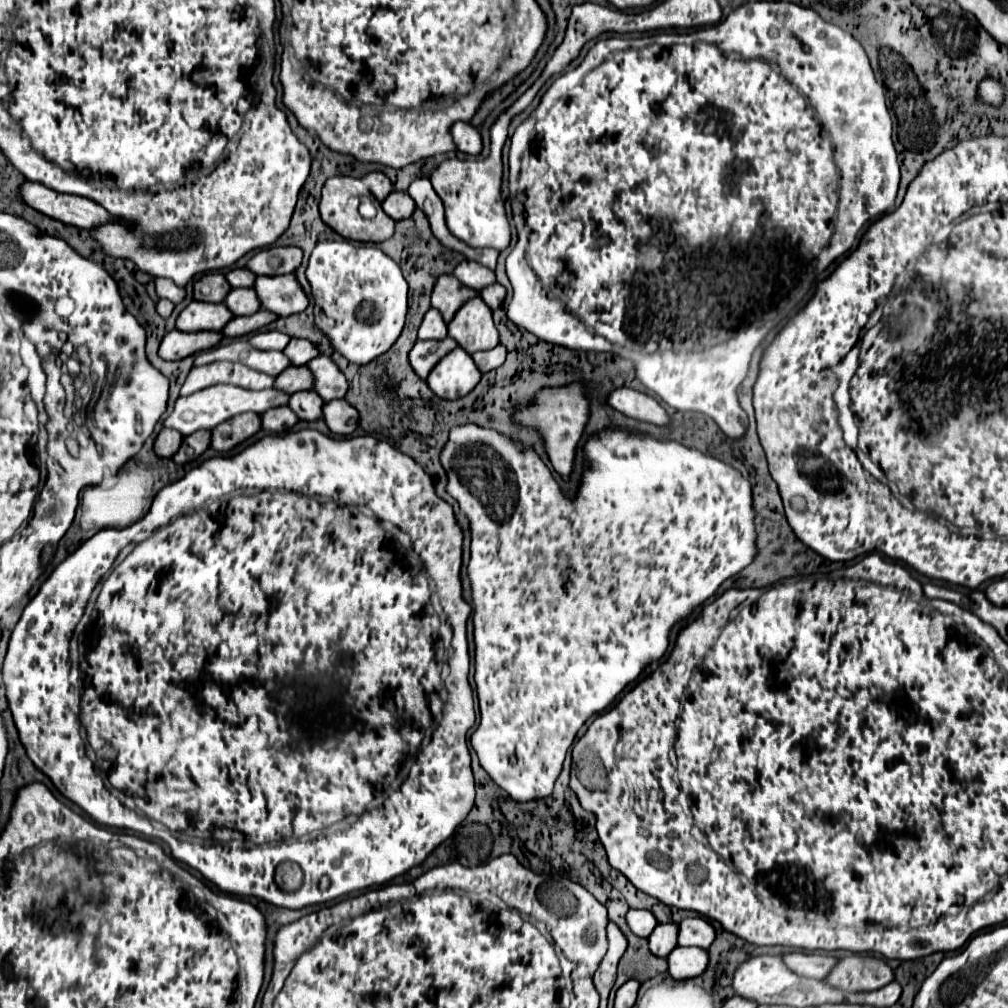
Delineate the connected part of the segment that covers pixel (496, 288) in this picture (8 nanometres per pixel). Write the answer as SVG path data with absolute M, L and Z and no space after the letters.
M493 283L491 287L485 287L481 291L481 299L491 307L491 309L497 309L507 297L507 289L501 285L501 283Z

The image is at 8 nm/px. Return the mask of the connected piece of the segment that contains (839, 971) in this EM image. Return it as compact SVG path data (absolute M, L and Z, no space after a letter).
M847 955L843 957L825 983L843 991L873 991L893 981L893 969L879 957Z

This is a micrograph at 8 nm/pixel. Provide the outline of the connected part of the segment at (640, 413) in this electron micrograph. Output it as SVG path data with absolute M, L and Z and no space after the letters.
M627 387L615 389L609 395L609 405L637 421L653 423L659 427L671 425L671 417L667 415L667 411L653 397L649 397L641 391L635 391L635 389L627 389Z

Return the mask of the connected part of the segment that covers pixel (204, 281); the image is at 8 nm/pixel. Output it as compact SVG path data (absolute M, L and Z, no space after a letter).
M209 273L203 275L195 285L193 285L193 297L197 301L209 301L209 303L221 303L227 293L231 291L231 285L227 283L223 273Z

